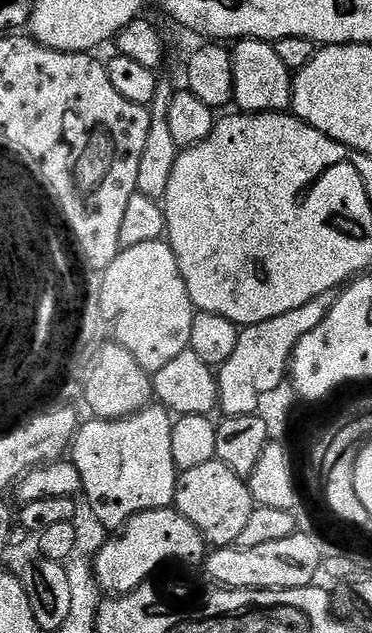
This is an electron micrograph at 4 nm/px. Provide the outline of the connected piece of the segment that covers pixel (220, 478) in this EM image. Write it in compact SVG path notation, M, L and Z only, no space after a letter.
M214 459L177 475L174 507L194 524L209 545L226 548L235 545L238 534L242 534L254 501L247 479L234 474L234 470L230 470L230 466L221 460Z

